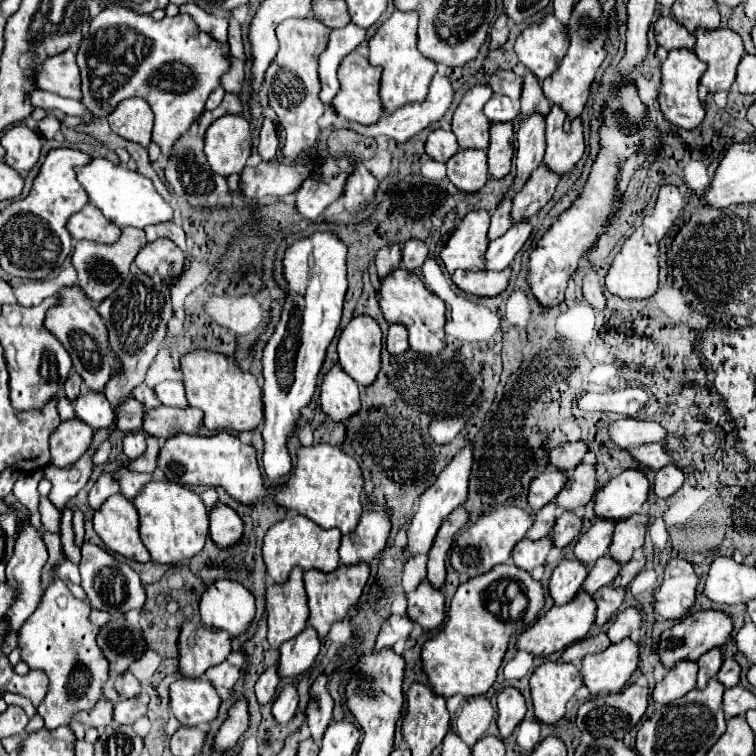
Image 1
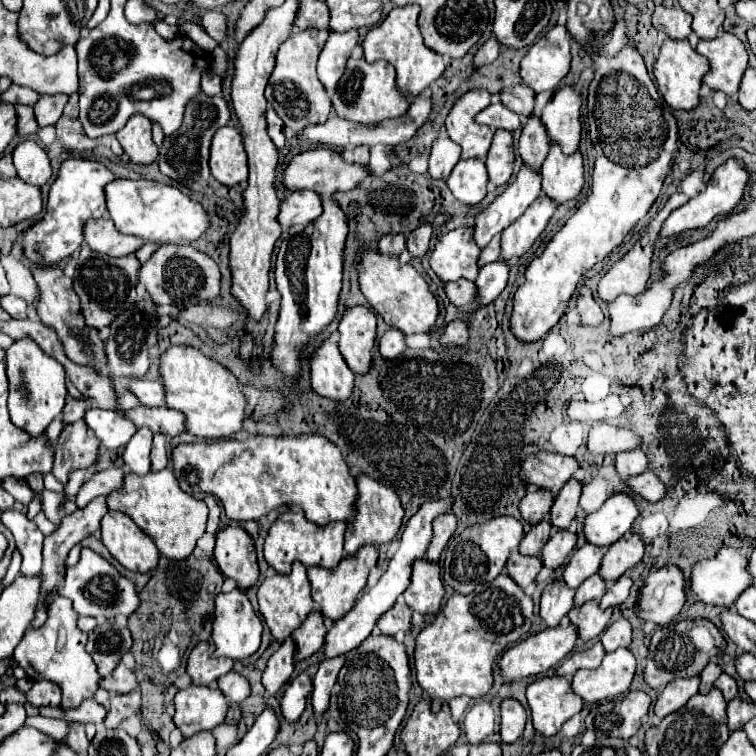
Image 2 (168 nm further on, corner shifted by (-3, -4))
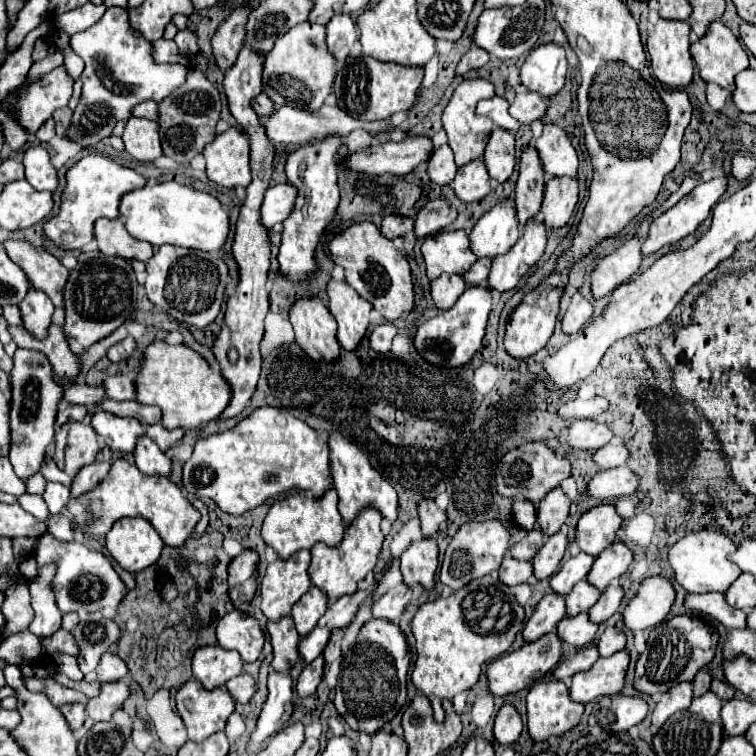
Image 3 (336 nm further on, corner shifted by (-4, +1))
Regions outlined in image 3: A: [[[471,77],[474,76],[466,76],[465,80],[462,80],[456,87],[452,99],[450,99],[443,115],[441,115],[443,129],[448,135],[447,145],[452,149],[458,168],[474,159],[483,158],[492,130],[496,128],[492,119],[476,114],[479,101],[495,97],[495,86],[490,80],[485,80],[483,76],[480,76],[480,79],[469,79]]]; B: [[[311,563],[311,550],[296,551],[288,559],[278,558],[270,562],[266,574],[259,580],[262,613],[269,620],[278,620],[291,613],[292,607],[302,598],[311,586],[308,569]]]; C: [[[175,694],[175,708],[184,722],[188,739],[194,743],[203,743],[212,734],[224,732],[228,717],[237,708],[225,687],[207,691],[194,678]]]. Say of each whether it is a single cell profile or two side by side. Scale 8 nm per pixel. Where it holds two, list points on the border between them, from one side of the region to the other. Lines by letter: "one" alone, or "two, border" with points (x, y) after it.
A: one
B: one
C: one

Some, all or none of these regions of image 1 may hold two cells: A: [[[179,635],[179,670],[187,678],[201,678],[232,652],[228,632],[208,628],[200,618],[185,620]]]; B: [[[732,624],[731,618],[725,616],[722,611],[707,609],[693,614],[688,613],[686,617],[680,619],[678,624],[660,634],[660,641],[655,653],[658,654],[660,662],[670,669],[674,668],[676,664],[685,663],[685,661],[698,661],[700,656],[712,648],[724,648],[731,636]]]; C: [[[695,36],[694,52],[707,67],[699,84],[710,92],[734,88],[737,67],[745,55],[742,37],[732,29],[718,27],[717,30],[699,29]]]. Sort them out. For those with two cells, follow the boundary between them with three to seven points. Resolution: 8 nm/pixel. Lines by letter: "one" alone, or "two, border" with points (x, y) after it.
A: one
B: one
C: one

